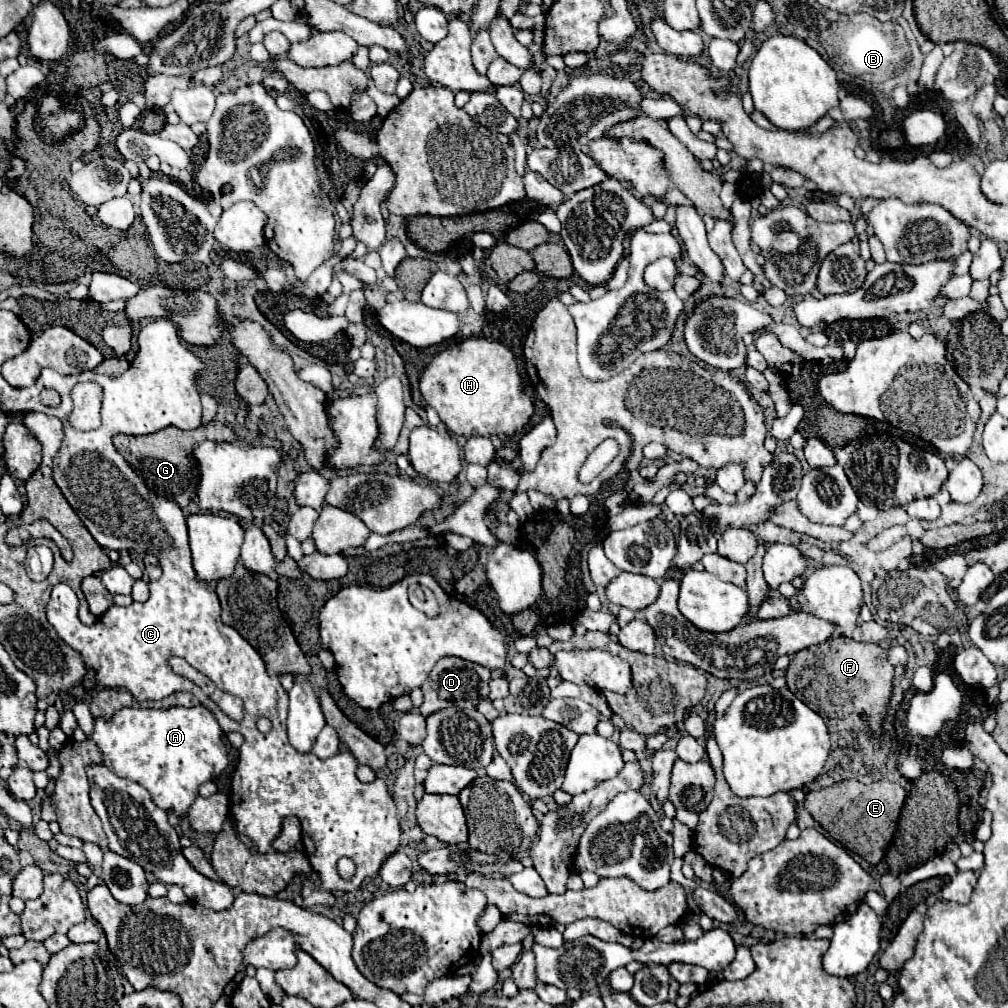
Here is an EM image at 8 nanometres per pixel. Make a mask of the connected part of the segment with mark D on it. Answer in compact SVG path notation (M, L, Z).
M440 658L438 664L434 666L434 670L430 672L428 680L422 686L424 692L424 704L420 706L420 712L424 718L428 718L430 714L450 708L450 706L458 706L458 708L476 708L480 700L488 698L488 682L490 682L490 670L486 670L480 664L474 662L466 662L462 658Z

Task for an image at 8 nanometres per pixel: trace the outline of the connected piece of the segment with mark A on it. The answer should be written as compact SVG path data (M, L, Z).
M206 706L166 710L120 708L112 718L96 718L90 738L100 746L104 764L120 778L142 784L154 804L166 812L184 816L204 782L216 780L228 766L228 750L218 720Z

